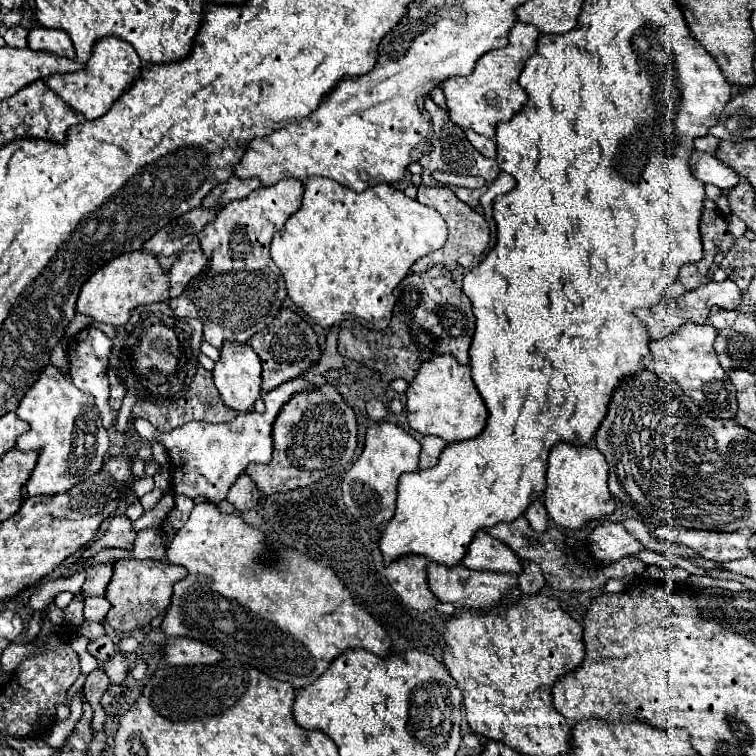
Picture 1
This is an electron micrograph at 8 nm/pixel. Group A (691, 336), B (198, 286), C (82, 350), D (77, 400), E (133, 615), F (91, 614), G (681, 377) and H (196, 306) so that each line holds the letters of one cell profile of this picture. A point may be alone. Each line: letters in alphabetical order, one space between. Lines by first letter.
A G
B H
C
D
E
F

